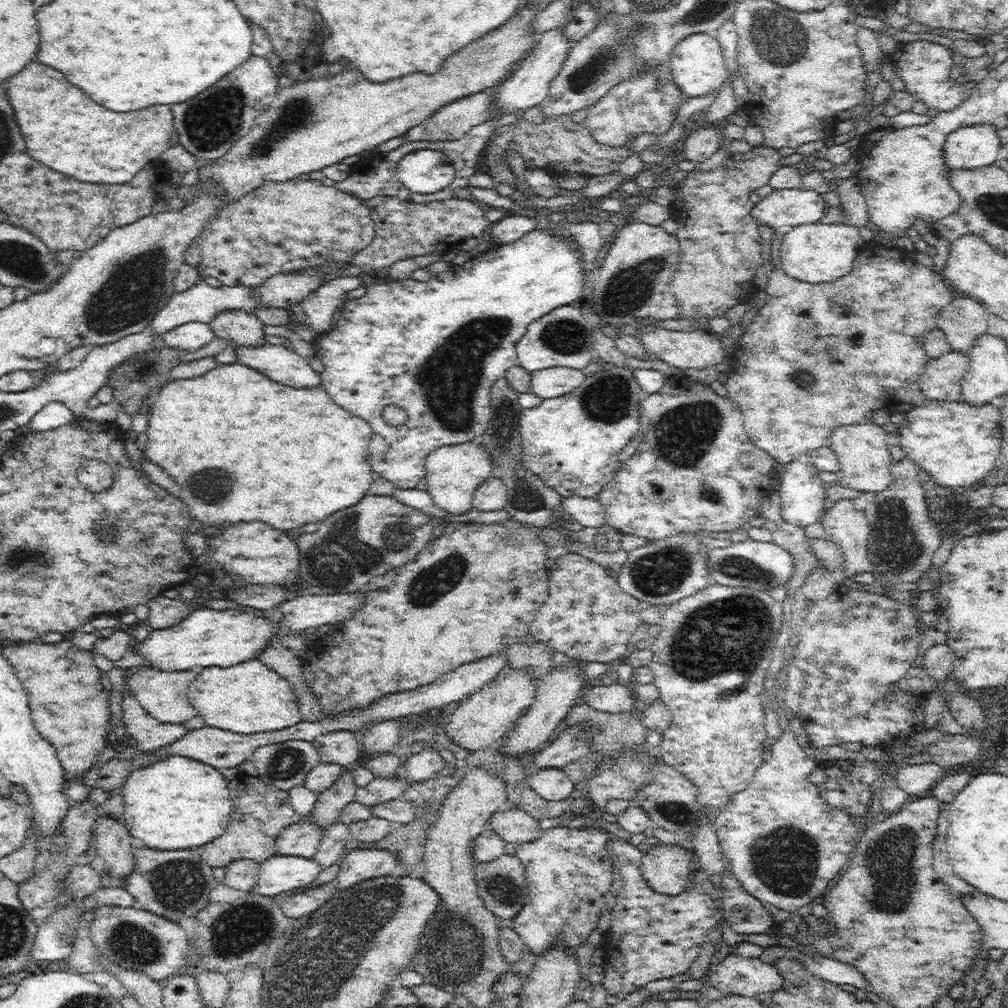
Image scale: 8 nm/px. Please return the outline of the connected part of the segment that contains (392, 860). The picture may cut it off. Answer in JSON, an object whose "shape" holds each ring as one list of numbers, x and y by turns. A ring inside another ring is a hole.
{"shape":[[352,849,339,862,336,881,345,889,360,881,390,875,398,866,398,857,392,851,382,849]]}

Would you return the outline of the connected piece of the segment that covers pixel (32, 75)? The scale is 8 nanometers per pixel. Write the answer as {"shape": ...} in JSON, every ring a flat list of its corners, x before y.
{"shape":[[30,62,8,80,10,104,16,110,20,130,34,160,82,182,124,184,170,146,174,118,170,106,150,106,134,112,112,112,96,104,80,88,72,86,62,72]]}

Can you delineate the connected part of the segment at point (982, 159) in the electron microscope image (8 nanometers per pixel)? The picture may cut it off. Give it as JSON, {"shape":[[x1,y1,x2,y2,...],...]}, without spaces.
{"shape":[[990,124,964,126,944,142,944,159,950,170,980,169,992,165,1002,146,997,128]]}

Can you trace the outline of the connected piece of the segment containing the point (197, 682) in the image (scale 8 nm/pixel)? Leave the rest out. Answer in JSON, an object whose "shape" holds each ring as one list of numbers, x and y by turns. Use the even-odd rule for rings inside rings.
{"shape":[[258,658,226,668,204,667,189,687,188,698,206,725,238,734,282,730,302,721,290,684]]}

